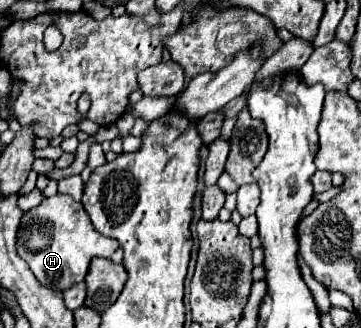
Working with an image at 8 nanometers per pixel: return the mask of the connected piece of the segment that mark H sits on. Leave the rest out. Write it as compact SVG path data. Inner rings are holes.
M56 193L54 197L44 199L38 207L30 209L18 229L18 255L28 263L42 285L56 291L64 291L74 283L84 281L92 257L110 257L116 249L118 241L100 235L92 227L82 203L62 193ZM46 221L50 223L50 241L46 239Z

